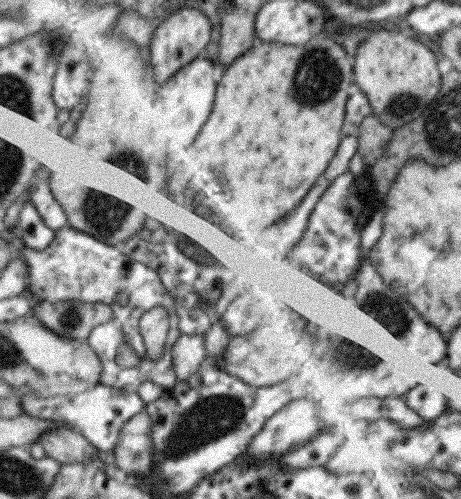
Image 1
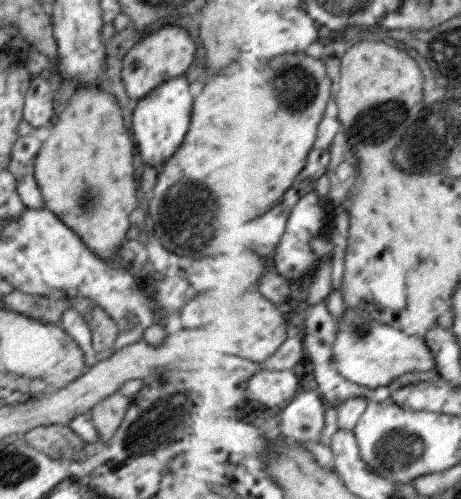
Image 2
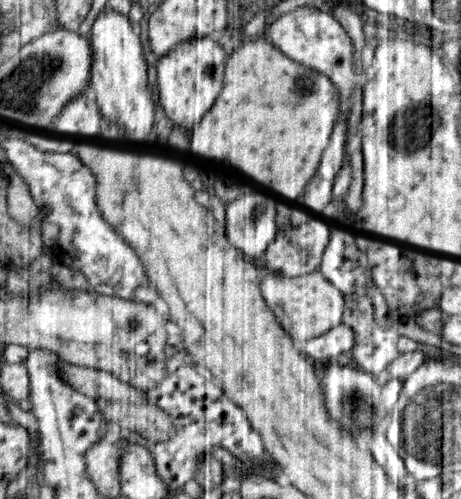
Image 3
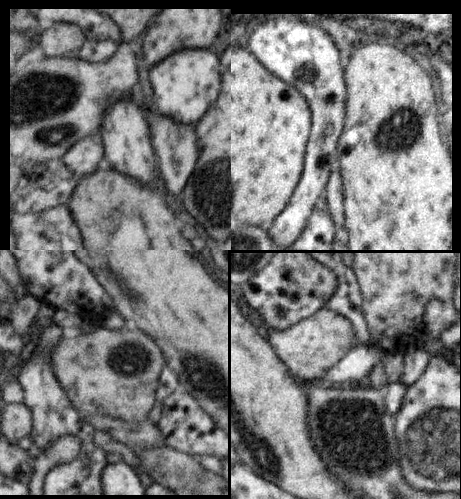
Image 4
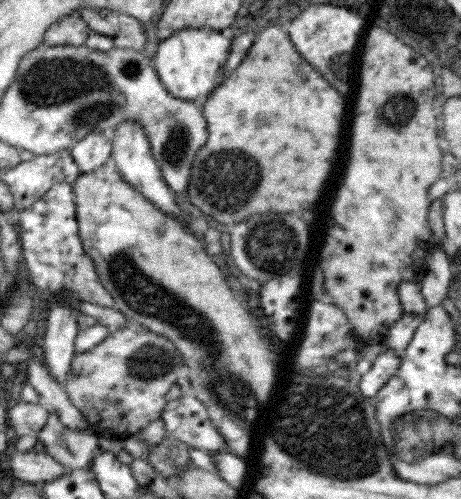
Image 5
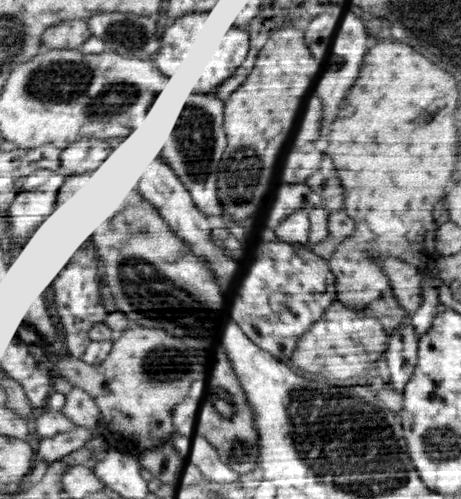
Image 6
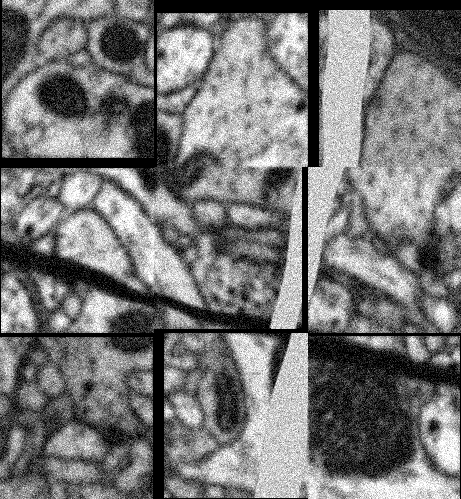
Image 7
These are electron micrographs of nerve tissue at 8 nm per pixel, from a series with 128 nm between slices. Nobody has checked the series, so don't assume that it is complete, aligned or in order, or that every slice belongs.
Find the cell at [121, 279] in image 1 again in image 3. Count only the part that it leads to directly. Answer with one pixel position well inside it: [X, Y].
[74, 234]

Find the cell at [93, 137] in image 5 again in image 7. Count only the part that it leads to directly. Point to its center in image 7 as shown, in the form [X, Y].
[81, 191]

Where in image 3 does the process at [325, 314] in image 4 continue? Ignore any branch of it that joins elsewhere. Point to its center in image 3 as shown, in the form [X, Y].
[310, 306]

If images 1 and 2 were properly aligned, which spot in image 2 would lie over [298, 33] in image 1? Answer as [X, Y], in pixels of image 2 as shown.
[277, 47]

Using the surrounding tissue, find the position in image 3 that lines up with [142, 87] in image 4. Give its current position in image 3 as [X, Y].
[149, 62]

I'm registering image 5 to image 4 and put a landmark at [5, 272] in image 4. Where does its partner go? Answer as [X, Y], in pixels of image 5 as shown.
[13, 268]

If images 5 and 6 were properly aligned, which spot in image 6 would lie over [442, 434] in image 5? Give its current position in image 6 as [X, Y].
[459, 444]

